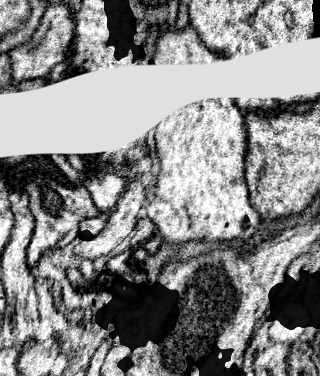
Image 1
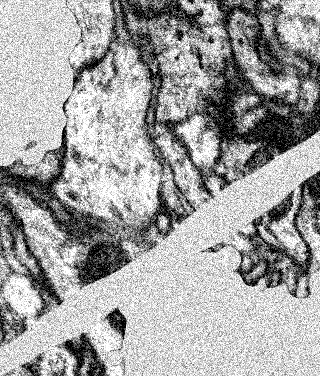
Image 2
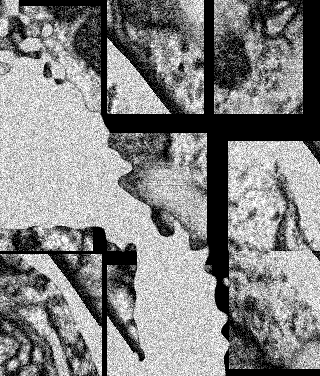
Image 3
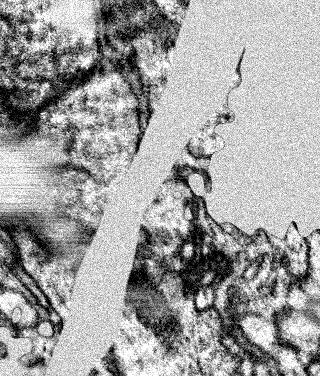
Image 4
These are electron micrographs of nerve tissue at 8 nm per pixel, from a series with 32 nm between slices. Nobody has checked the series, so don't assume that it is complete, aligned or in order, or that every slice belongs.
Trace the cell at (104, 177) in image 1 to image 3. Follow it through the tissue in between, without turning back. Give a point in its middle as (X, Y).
(118, 300)

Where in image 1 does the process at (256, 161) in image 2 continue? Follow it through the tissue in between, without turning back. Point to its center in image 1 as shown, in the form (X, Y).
(57, 206)

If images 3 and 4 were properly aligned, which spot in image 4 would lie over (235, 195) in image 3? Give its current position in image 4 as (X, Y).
(103, 166)

